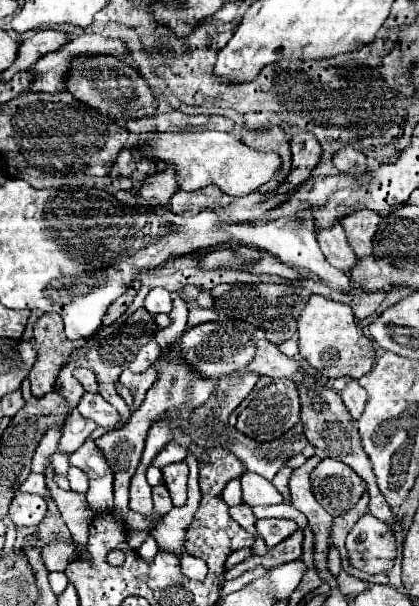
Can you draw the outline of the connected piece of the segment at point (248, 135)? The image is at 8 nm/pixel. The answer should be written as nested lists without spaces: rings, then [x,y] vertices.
[[[275,126],[275,128],[267,128],[267,130],[243,130],[241,132],[241,140],[257,150],[273,150],[281,154],[281,172],[275,176],[275,180],[263,184],[263,188],[259,188],[261,192],[271,192],[277,190],[277,186],[291,174],[291,150],[289,150],[289,140],[283,128]]]

